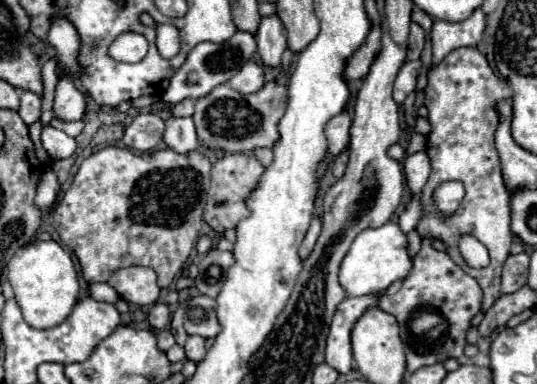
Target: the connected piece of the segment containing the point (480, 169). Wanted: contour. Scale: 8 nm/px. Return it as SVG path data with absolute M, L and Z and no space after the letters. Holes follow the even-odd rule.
M458 48L454 52L450 52L438 66L428 70L428 86L424 90L424 104L428 108L428 120L432 126L432 132L428 136L428 156L432 162L432 172L430 178L420 194L420 202L422 202L422 218L416 224L416 232L422 238L438 238L446 244L446 254L470 276L476 278L476 282L482 288L482 312L486 312L494 300L500 296L500 272L502 272L502 264L506 262L508 254L510 254L510 244L512 244L512 232L510 232L510 196L512 192L506 188L504 178L502 178L502 170L500 170L500 158L494 146L494 132L498 128L498 112L494 110L494 104L498 100L504 98L512 98L512 88L508 86L506 80L494 76L492 68L488 66L484 54L480 54L476 48ZM448 180L458 180L464 184L466 188L466 196L460 204L460 208L456 210L456 214L450 220L444 220L438 210L434 210L434 202L432 202L432 192L436 190L436 186L440 186L442 182ZM460 234L472 234L474 238L478 238L490 252L490 264L482 270L474 270L470 268L458 250L458 236Z

